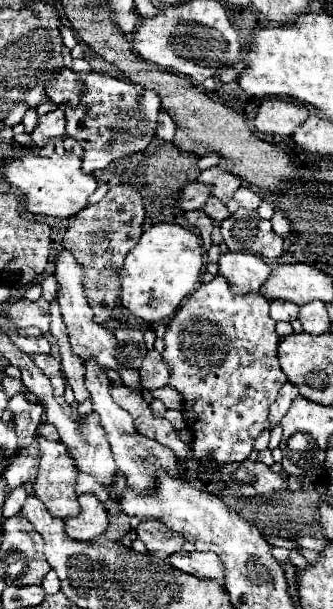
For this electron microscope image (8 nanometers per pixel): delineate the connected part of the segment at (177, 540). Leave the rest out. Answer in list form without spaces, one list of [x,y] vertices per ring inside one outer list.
[[[141,521],[135,527],[139,539],[145,543],[147,551],[165,559],[173,553],[179,553],[185,542],[184,537],[177,533],[167,525],[161,525],[161,521]]]

